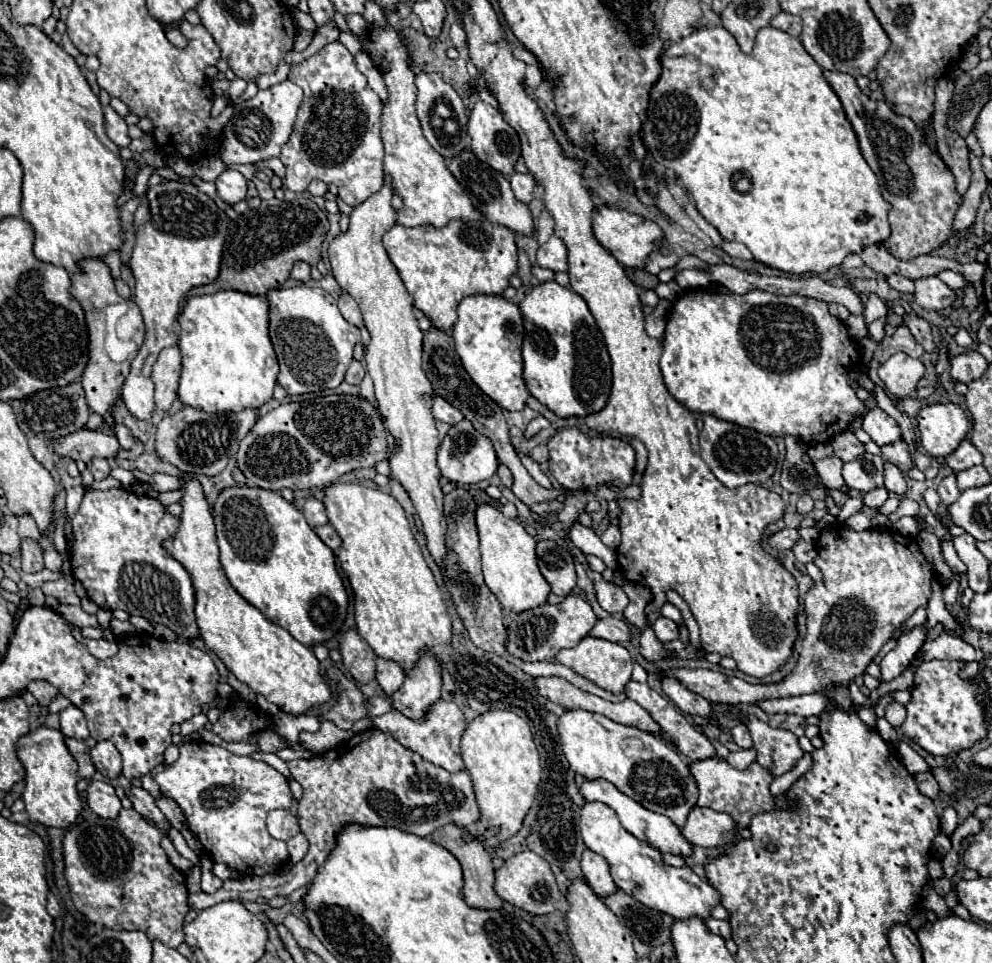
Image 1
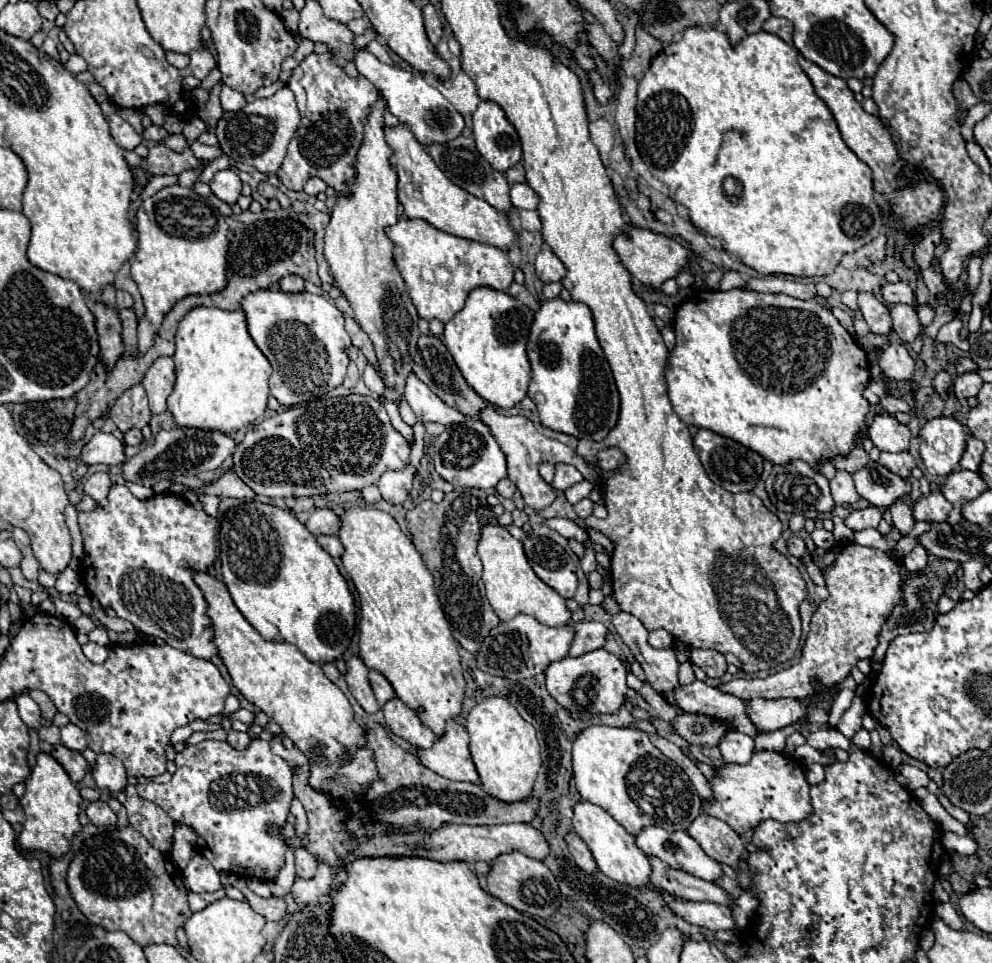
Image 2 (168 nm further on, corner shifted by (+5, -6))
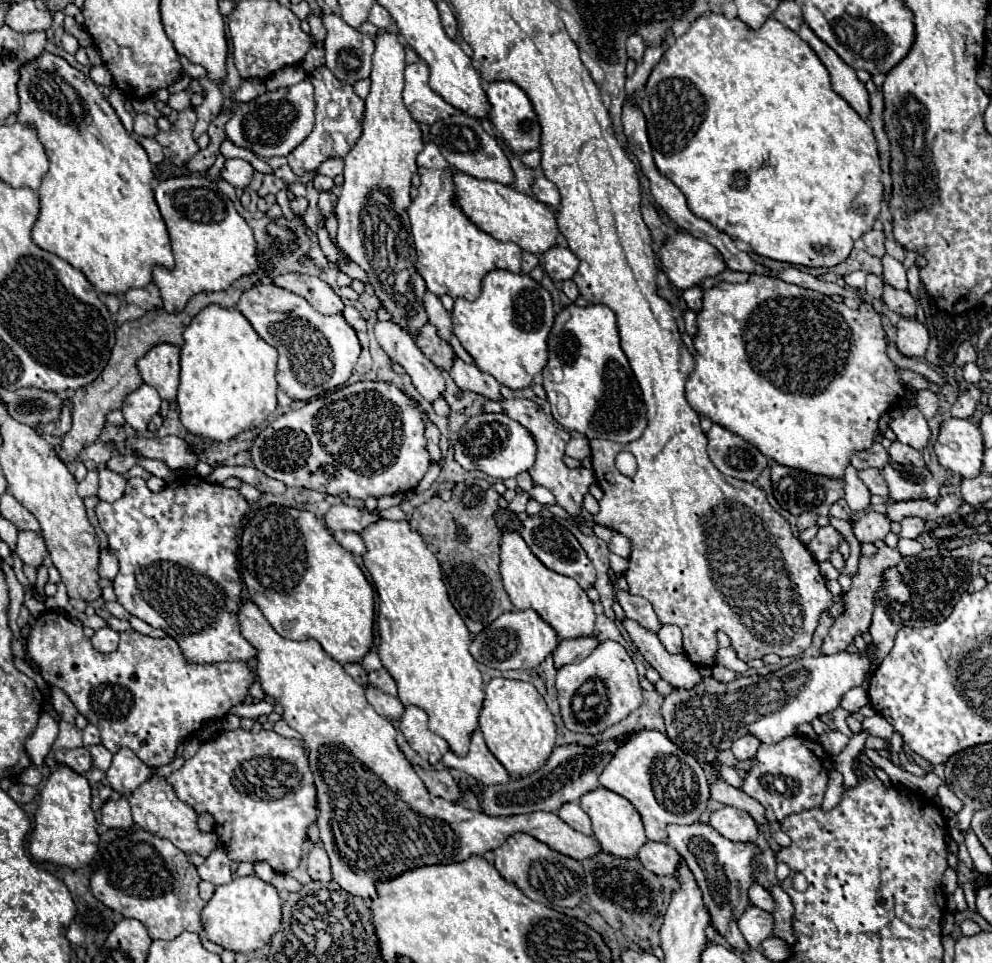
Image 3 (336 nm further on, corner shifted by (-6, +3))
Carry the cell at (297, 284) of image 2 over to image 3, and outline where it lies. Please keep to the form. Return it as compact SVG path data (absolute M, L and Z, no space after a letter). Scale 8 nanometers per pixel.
M283 274L273 278L273 284L285 288L301 298L305 298L317 312L321 314L341 314L345 304L341 298L331 290L329 284L319 280L317 276L307 274Z

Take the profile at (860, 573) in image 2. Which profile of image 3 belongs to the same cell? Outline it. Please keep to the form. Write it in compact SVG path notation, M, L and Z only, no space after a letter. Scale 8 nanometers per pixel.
M883 546L879 548L879 552L875 556L861 556L859 558L859 572L851 578L853 580L853 586L851 590L843 596L843 602L845 602L845 610L843 614L833 622L831 630L829 630L829 636L825 638L821 650L823 654L835 654L835 652L843 652L847 650L847 646L853 642L853 636L857 634L865 634L869 630L869 622L871 622L871 616L873 616L873 594L879 590L881 586L881 574L883 570L887 570L889 566L895 566L897 562L901 560L901 554L897 548L889 548L889 546Z

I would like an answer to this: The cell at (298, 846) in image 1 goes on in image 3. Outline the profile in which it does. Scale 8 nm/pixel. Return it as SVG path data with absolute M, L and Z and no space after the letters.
M313 846L309 854L309 876L319 882L331 882L329 858L321 846Z

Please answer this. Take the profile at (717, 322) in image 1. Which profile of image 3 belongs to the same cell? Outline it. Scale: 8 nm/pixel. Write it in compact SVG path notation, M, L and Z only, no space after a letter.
M751 274L751 278L745 284L729 284L729 282L719 282L717 286L709 288L703 292L703 310L697 314L697 326L699 334L695 338L695 370L689 374L685 392L689 404L699 412L709 416L715 424L739 434L743 440L759 448L769 460L775 460L777 464L797 468L809 474L817 476L827 476L827 478L843 478L845 468L851 462L851 456L855 452L867 450L873 444L875 432L877 432L877 422L879 418L899 400L905 396L907 388L901 382L899 368L891 362L887 356L887 336L881 324L881 314L867 302L861 302L857 310L847 308L843 302L833 302L829 296L787 284L779 278L769 278L769 276L757 276Z

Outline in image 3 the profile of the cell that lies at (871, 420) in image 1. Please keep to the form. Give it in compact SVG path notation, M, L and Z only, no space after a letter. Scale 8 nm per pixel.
M911 406L909 410L905 410L905 414L901 418L891 420L889 426L897 434L897 440L901 444L907 444L915 450L923 450L929 444L931 430L927 426L925 416L919 412L917 406Z

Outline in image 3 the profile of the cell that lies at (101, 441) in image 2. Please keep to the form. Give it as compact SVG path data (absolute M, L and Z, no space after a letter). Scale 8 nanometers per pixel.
M165 436L165 438L129 438L127 446L139 450L145 458L163 460L171 470L179 468L195 468L199 456L189 448L183 438Z

